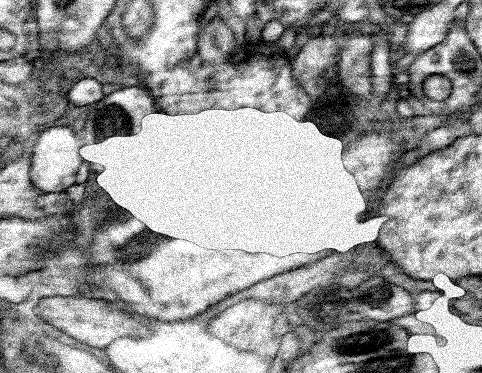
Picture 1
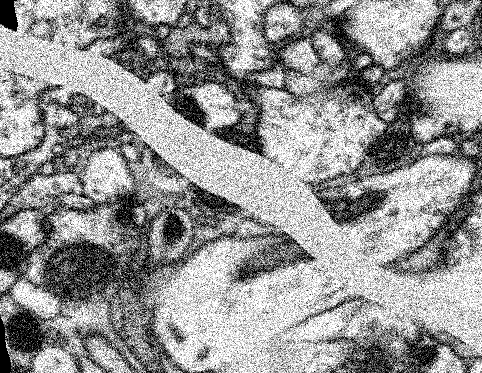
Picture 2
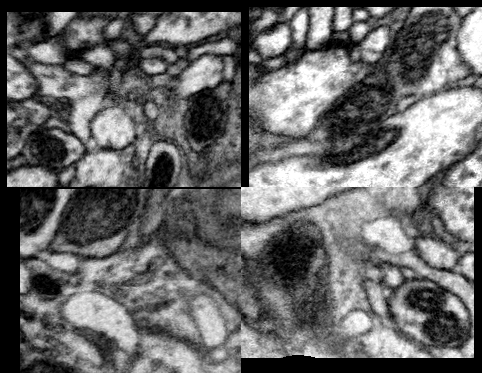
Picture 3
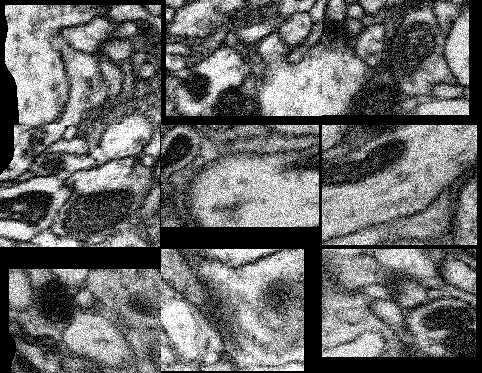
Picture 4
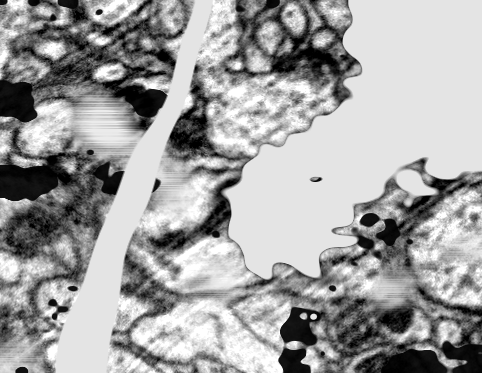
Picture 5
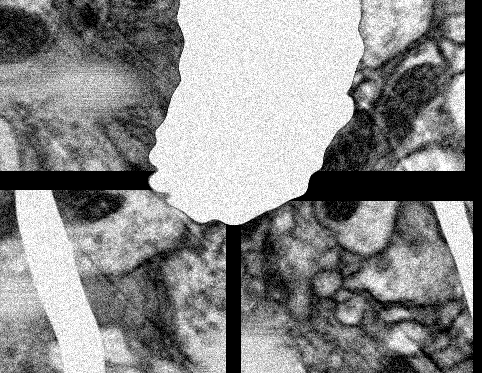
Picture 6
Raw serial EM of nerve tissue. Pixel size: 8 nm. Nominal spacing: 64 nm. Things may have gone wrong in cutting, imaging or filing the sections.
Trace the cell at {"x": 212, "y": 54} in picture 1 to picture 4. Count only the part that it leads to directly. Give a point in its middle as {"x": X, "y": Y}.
{"x": 295, "y": 28}

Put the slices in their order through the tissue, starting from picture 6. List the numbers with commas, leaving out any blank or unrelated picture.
6, 3, 4, 2, 5, 1

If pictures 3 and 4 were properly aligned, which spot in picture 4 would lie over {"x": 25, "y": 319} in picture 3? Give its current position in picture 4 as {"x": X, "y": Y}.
{"x": 32, "y": 343}

